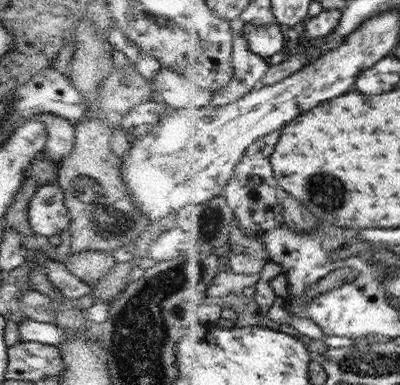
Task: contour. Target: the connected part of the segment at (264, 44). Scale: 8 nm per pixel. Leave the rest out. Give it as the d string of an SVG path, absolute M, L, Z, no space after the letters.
M248 23L244 26L244 35L248 37L252 52L260 54L265 59L284 50L286 38L279 24L255 25Z

